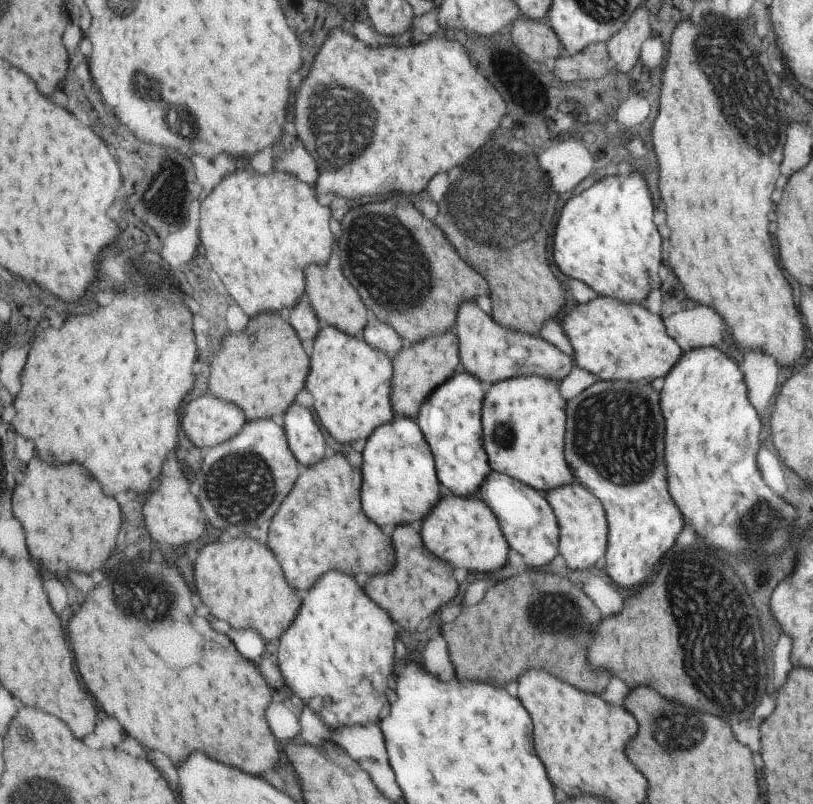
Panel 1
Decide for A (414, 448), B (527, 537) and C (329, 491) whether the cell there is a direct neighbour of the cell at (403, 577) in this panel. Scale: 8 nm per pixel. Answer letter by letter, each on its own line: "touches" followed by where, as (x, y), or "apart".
A: touches (404, 524)
B: apart
C: touches (396, 560)

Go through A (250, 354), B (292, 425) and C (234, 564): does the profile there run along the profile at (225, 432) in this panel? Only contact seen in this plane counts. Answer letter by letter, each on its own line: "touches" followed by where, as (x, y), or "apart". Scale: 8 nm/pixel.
A: touches (230, 402)
B: apart
C: apart

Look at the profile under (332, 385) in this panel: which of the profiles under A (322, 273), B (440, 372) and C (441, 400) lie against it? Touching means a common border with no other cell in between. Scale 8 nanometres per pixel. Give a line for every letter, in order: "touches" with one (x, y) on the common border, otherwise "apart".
A: touches (345, 331)
B: touches (392, 383)
C: apart

